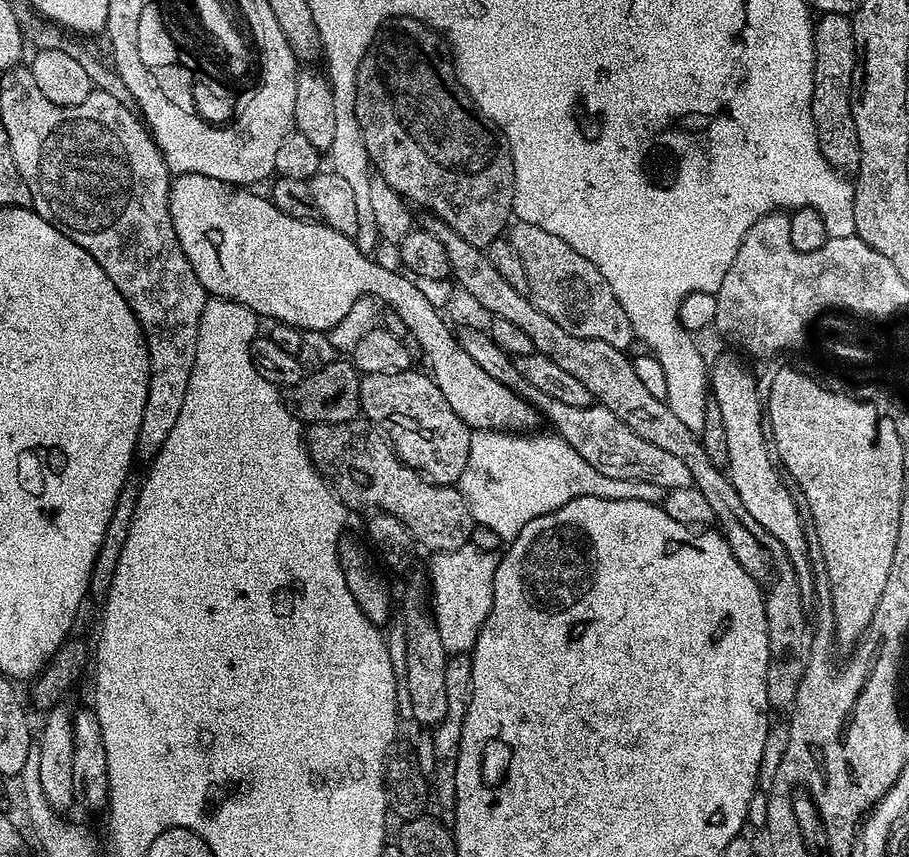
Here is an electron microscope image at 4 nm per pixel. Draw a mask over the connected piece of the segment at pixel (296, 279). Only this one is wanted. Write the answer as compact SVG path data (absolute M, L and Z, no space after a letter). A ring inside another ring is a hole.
M181 172L171 181L168 189L168 205L170 206L170 218L174 222L174 230L176 231L180 248L186 254L194 274L198 274L198 282L202 282L205 293L221 300L238 302L242 306L249 308L252 312L255 312L257 317L264 318L264 316L269 316L269 321L292 324L295 328L301 329L304 332L328 332L329 329L342 322L346 315L350 314L350 306L354 302L357 302L363 296L371 294L375 288L380 288L380 295L382 295L382 288L386 286L386 274L389 269L380 268L376 265L376 261L372 256L362 254L362 250L358 250L353 237L344 236L341 232L329 228L323 222L290 218L286 214L282 214L282 210L275 208L267 195L259 196L256 190L227 184L218 178L206 178L206 174Z

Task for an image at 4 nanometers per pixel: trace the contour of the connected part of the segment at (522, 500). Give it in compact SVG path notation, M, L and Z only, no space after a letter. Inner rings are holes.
M495 430L473 431L470 442L470 458L466 458L466 470L462 470L458 487L470 506L470 514L476 524L490 526L501 541L511 542L535 516L550 514L566 502L574 498L589 496L590 498L610 498L611 500L637 500L660 504L666 490L662 486L654 486L654 482L638 482L634 478L606 478L606 474L594 470L578 450L569 447L567 442L555 434L549 436L532 436L536 434L513 434Z

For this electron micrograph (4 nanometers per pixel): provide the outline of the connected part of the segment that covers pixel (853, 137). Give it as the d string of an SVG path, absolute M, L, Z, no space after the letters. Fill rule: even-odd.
M825 12L815 21L812 41L816 47L812 117L822 158L834 171L855 174L860 169L858 130L852 113L852 75L856 69L856 43L851 19L845 14Z

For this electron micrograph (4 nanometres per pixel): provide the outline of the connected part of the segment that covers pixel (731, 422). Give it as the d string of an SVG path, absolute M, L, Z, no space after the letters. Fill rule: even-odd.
M720 360L710 368L710 396L718 410L722 410L722 426L726 426L728 480L734 490L738 490L738 498L742 498L742 506L746 506L746 511L783 544L797 576L802 599L813 601L813 572L806 550L802 512L801 509L799 512L789 490L783 486L775 461L770 460L772 452L764 427L761 389L760 392L756 389L755 378L738 361Z

